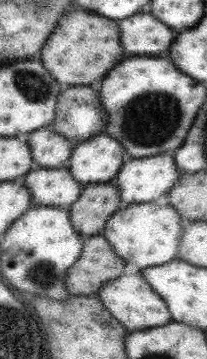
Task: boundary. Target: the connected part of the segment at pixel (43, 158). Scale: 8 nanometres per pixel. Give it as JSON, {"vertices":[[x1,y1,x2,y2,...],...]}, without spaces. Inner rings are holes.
{"vertices":[[49,126,29,132,23,140,30,149,33,166,38,168,65,167,72,152,72,145,68,140,56,134]]}

